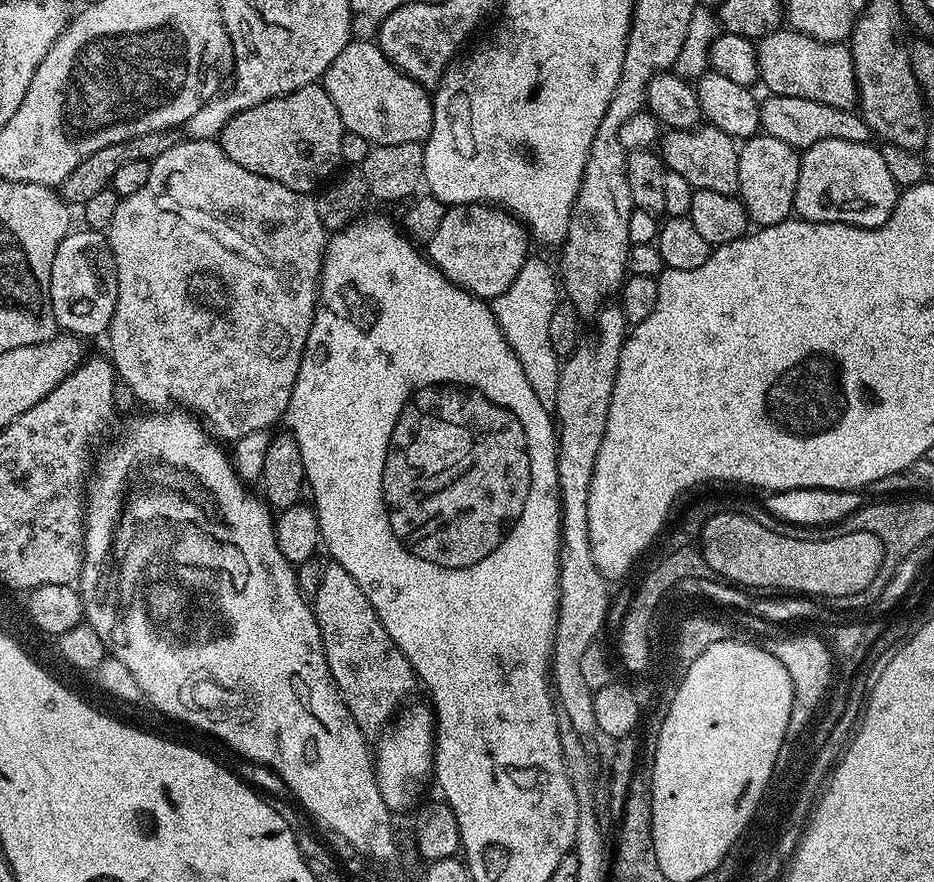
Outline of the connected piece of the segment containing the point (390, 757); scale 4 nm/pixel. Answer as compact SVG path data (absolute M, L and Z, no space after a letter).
M420 704L405 707L379 737L380 745L374 748L378 790L386 806L396 814L406 811L434 776L434 716L425 705L424 708Z

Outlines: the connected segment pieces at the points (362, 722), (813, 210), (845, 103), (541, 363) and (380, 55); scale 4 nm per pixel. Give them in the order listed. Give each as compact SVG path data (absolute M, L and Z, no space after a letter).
M332 562L325 567L322 586L318 586L318 594L314 597L314 611L320 627L328 669L354 722L358 722L358 726L365 734L383 733L389 721L405 707L404 699L418 688L416 671L402 654L402 650L398 650L390 634L386 634L374 606L370 606L370 598L362 594L362 586L358 586L358 582L354 582L354 578L350 578L350 574L346 574L346 570L342 570L340 564Z
M819 140L814 146L803 149L800 156L800 169L798 170L798 186L796 187L796 207L795 215L802 220L813 220L819 224L853 224L859 228L877 228L882 226L890 218L890 214L896 205L898 195L898 186L894 182L894 178L890 178L890 170L886 167L886 162L882 162L882 154L880 148L874 146L871 148L871 143L865 142L846 142L845 140Z
M783 26L758 40L756 57L760 67L759 83L765 84L771 95L810 98L814 102L826 102L826 106L849 110L857 107L856 71L852 49L847 43L827 44Z
M530 258L522 270L518 270L518 278L514 278L508 289L498 294L490 304L506 342L510 342L510 350L514 350L518 362L522 362L522 370L526 370L526 382L530 382L530 390L534 390L538 402L542 402L542 406L549 410L556 407L562 367L561 357L556 356L554 346L550 346L550 314L554 314L557 302L558 276L553 265L551 268L544 260Z
M353 38L346 46L346 50L342 50L342 54L338 54L338 58L334 58L334 62L324 71L322 87L326 90L326 94L330 94L330 102L338 106L338 114L342 118L345 129L354 134L362 134L362 138L366 138L369 145L398 146L398 142L419 144L427 140L430 134L432 96L429 89L396 69L380 49L379 43Z

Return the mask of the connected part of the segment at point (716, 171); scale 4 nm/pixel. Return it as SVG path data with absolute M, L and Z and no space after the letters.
M704 124L691 129L671 129L667 131L660 142L661 159L665 167L682 178L686 178L693 189L718 190L727 196L739 193L738 156L739 147L733 137L716 127Z

